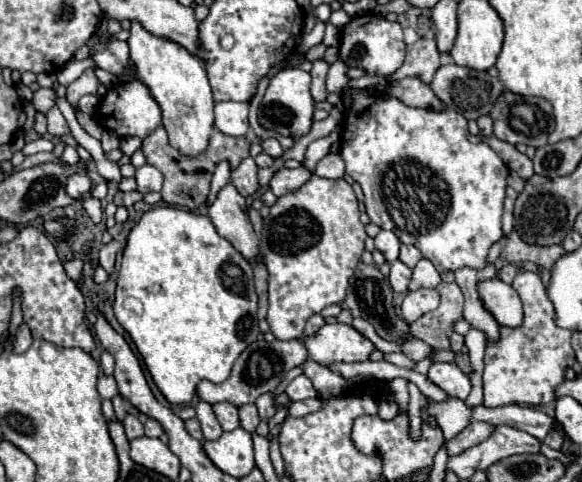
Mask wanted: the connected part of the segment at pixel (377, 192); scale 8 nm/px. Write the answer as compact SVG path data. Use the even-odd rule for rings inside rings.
M337 60L327 72L327 90L339 96L349 96L351 104L343 114L343 140L341 158L345 172L363 188L365 208L373 224L383 230L391 230L403 244L413 244L421 250L423 258L431 260L437 272L457 270L463 266L483 270L487 266L487 252L493 242L503 234L501 214L505 200L505 186L509 168L497 156L497 152L485 144L473 144L467 140L467 120L455 110L425 110L411 108L399 98L389 94L369 94L363 90L349 88L347 64Z

